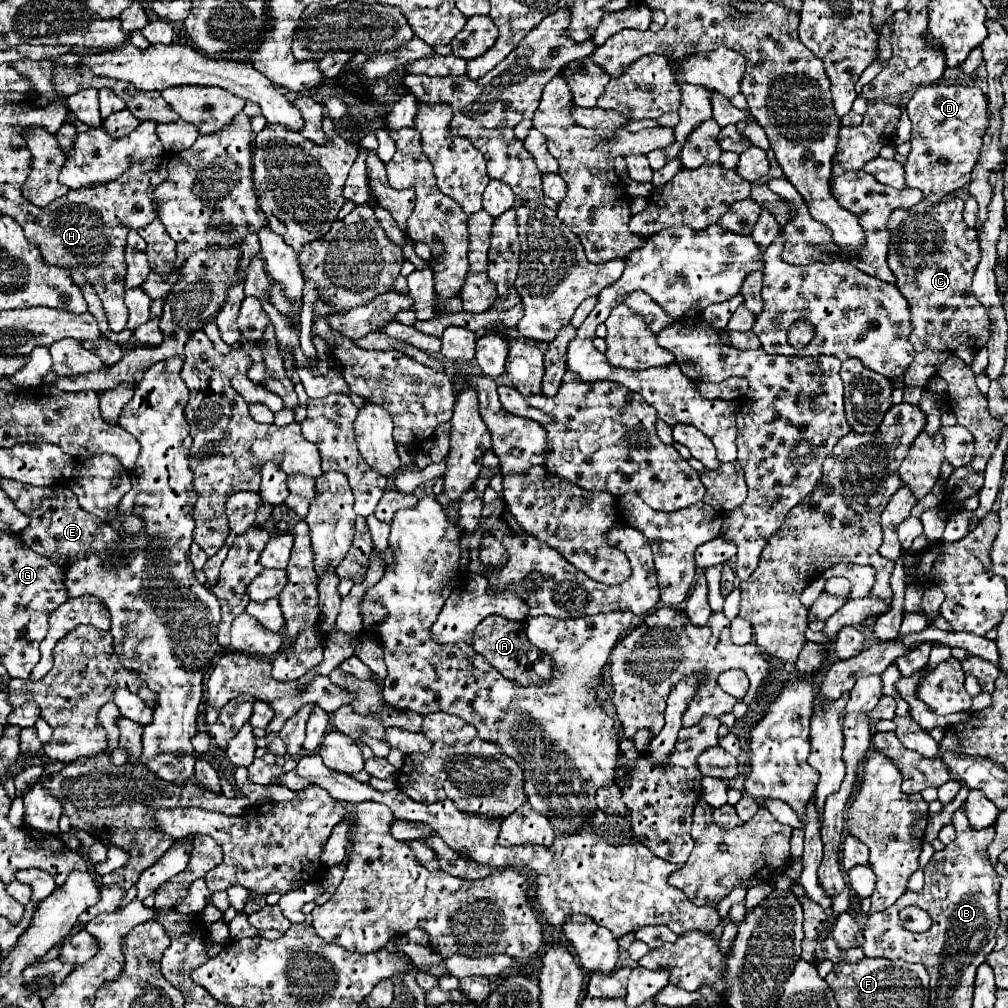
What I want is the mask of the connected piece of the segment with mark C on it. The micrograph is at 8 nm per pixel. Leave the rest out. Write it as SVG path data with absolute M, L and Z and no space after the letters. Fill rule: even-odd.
M953 197L941 203L929 203L927 199L911 207L909 211L897 209L889 219L889 231L891 231L891 247L887 263L897 277L897 289L901 295L909 301L911 307L911 323L913 333L909 335L909 341L915 349L915 361L909 365L905 373L905 385L907 387L925 387L925 383L937 373L939 365L957 349L957 345L967 345L971 351L979 351L987 345L989 339L989 319L985 307L977 303L971 281L973 271L977 269L977 263L981 259L979 243L977 243L977 231L969 229L963 221L963 199Z

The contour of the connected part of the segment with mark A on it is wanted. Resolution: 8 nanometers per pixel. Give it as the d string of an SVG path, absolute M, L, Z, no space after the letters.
M489 617L483 619L477 629L475 629L475 637L473 637L473 647L507 679L515 681L521 687L527 685L535 685L535 683L547 683L551 679L553 667L551 667L551 659L549 655L537 651L535 647L529 647L529 641L525 637L525 629L523 623L515 623L503 617Z

